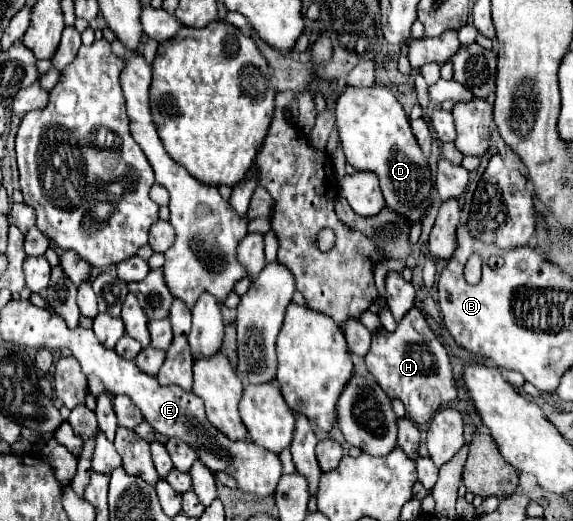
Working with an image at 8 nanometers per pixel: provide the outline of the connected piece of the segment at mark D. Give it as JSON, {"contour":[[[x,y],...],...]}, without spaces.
{"contour":[[[344,87],[332,109],[348,163],[358,171],[372,171],[378,175],[380,189],[390,211],[402,215],[408,223],[422,221],[428,215],[432,199],[436,199],[434,179],[430,163],[422,155],[422,149],[410,129],[410,119],[394,93],[388,87]]]}

